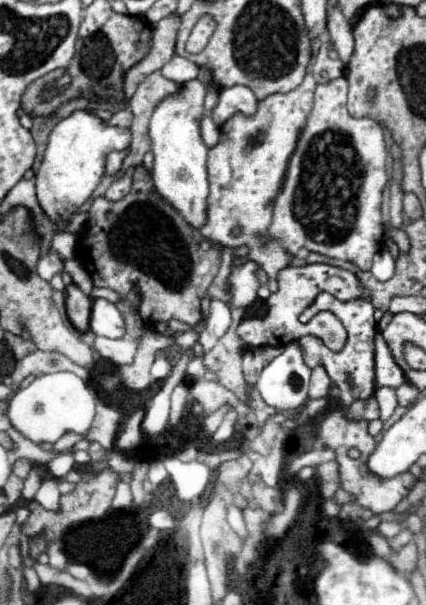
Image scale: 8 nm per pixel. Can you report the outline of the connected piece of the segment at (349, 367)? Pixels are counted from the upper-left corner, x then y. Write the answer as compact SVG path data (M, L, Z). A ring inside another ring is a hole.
M319 293L315 297L315 301L301 313L299 321L307 323L317 311L323 309L331 309L331 313L343 323L347 325L347 345L341 351L331 351L323 345L323 341L319 337L307 335L299 339L299 345L303 349L303 357L305 363L313 369L317 365L323 365L331 377L331 381L341 389L339 401L343 403L341 407L347 409L355 399L367 399L373 395L375 391L375 361L373 361L373 337L375 337L375 319L373 319L373 305L369 299L361 297L361 299L351 299L351 301L339 301L337 297L333 297L331 293Z

